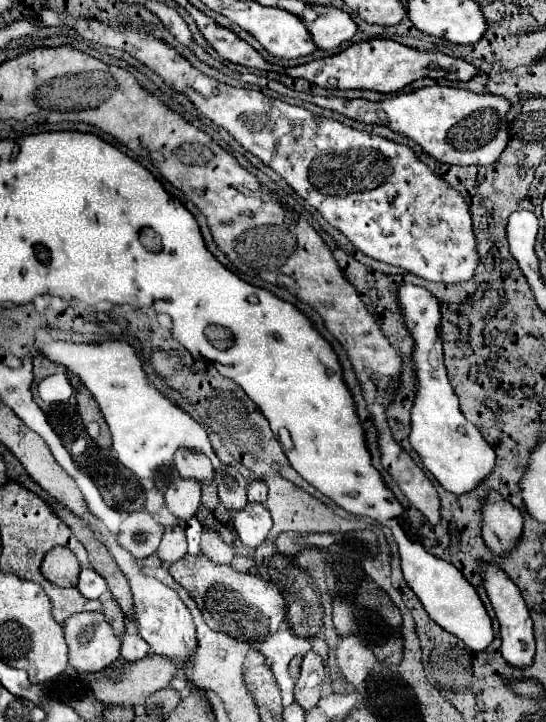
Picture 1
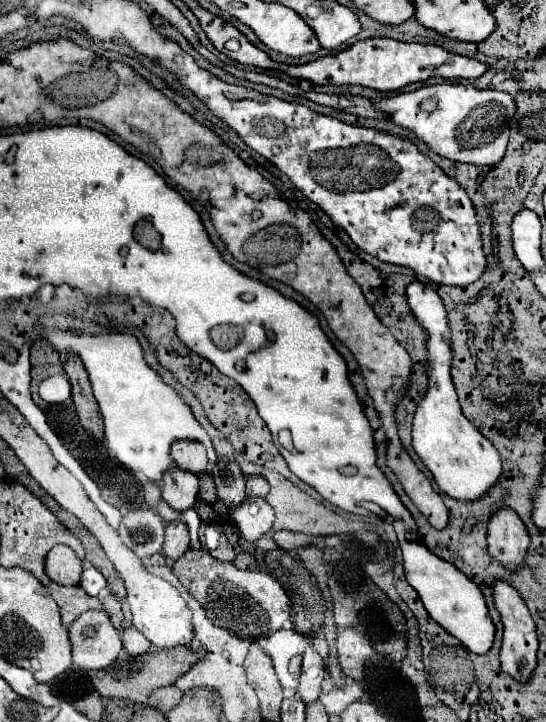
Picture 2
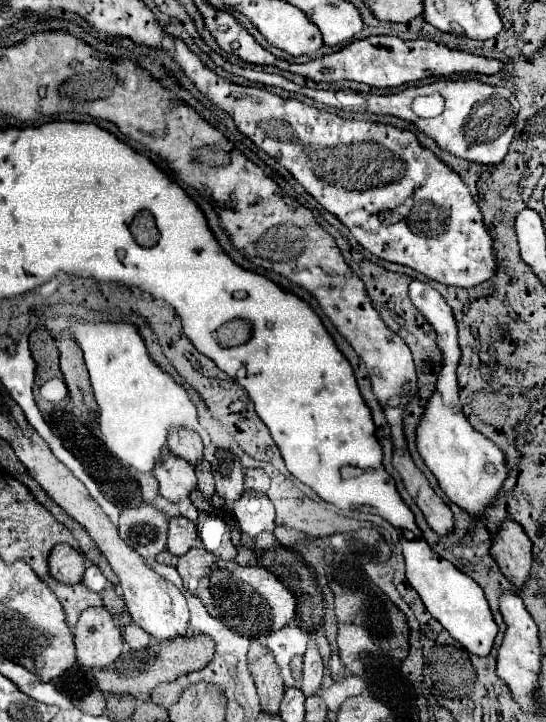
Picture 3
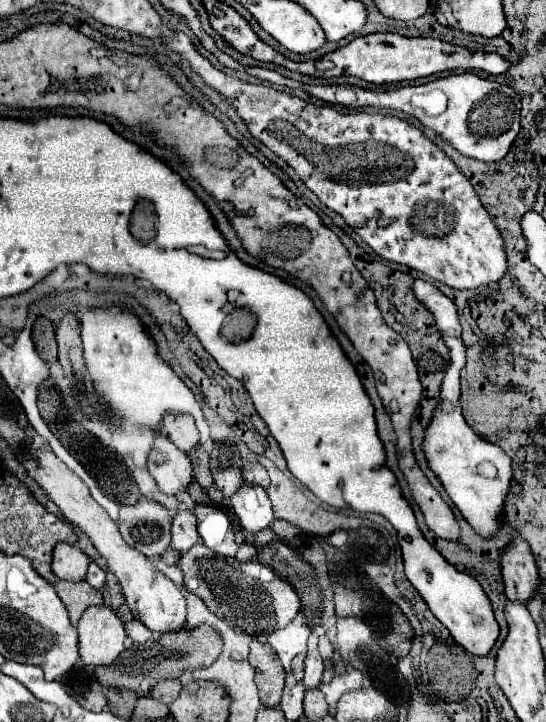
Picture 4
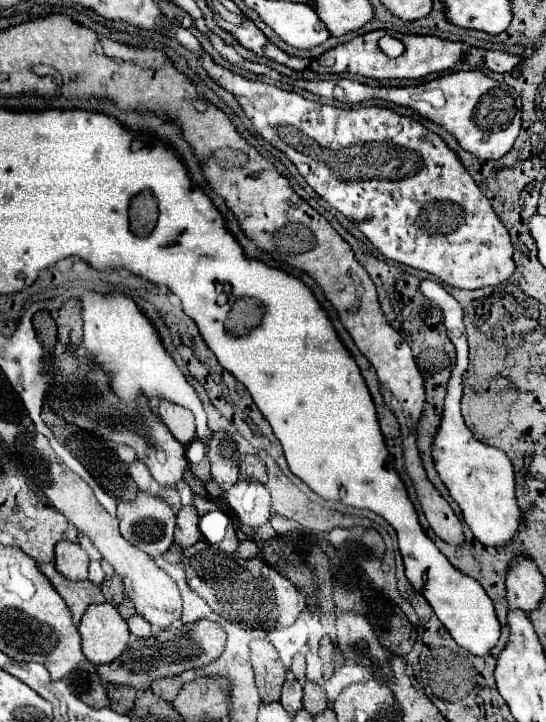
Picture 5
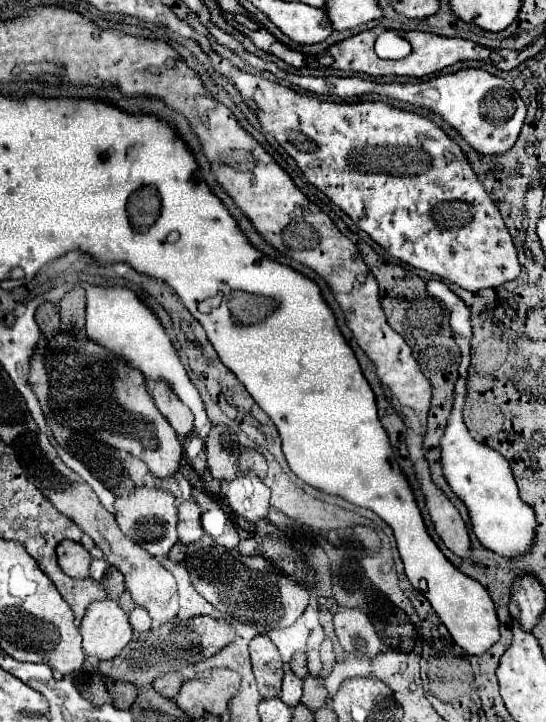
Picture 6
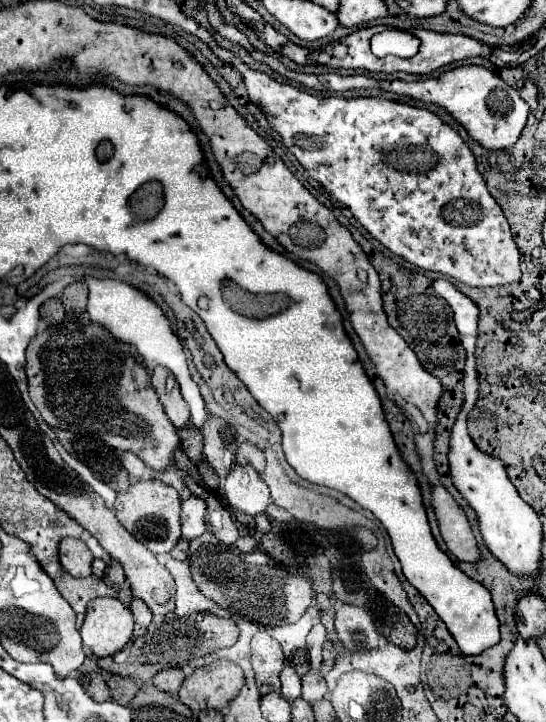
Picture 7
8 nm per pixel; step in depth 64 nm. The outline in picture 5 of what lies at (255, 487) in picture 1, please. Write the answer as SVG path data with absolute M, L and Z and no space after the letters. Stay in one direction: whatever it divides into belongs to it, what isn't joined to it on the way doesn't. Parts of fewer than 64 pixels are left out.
M248 454L248 456L244 456L244 460L240 464L240 476L244 476L244 478L248 478L248 476L258 478L264 484L268 480L268 476L266 476L266 464L262 462L260 456Z

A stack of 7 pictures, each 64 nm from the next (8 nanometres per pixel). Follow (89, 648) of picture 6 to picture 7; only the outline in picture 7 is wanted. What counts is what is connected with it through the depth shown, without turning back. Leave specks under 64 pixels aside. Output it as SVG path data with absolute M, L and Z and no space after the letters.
M96 598L88 604L80 636L94 656L104 658L122 650L132 638L134 616L118 598Z

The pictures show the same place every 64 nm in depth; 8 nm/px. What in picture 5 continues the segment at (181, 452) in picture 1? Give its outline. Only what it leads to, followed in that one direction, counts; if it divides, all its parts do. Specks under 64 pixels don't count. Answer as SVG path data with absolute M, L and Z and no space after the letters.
M162 398L158 404L158 414L164 420L164 424L170 428L170 432L176 436L176 440L180 440L184 446L196 438L194 416L186 408Z

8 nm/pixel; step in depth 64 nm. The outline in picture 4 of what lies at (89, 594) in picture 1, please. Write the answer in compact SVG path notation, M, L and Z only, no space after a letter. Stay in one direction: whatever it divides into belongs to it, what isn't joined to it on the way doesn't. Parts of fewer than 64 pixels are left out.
M96 562L90 564L90 568L88 568L88 576L86 576L86 582L92 584L94 588L98 588L98 590L104 586L104 570L102 570Z

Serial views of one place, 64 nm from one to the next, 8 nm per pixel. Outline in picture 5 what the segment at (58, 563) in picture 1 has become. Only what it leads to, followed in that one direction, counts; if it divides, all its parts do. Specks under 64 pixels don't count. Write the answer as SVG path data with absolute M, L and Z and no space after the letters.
M58 542L56 544L56 570L72 580L88 578L88 554L80 548L80 544Z

